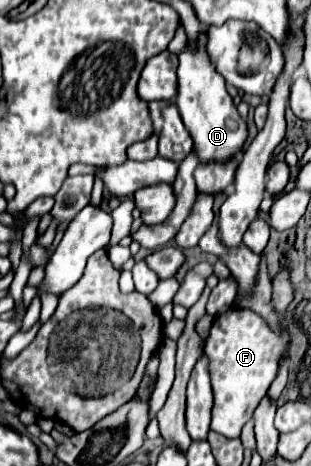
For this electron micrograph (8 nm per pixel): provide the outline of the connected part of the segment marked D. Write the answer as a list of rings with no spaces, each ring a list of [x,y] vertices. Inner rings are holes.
[[[200,35],[200,47],[198,51],[192,53],[192,49],[186,45],[184,51],[178,55],[180,65],[178,65],[178,95],[176,95],[176,107],[182,115],[184,125],[188,127],[192,139],[194,139],[194,149],[200,157],[202,163],[208,161],[224,161],[230,155],[238,153],[248,137],[246,123],[240,119],[232,97],[226,91],[226,83],[222,75],[214,69],[214,65],[208,59],[206,53],[206,35]]]

